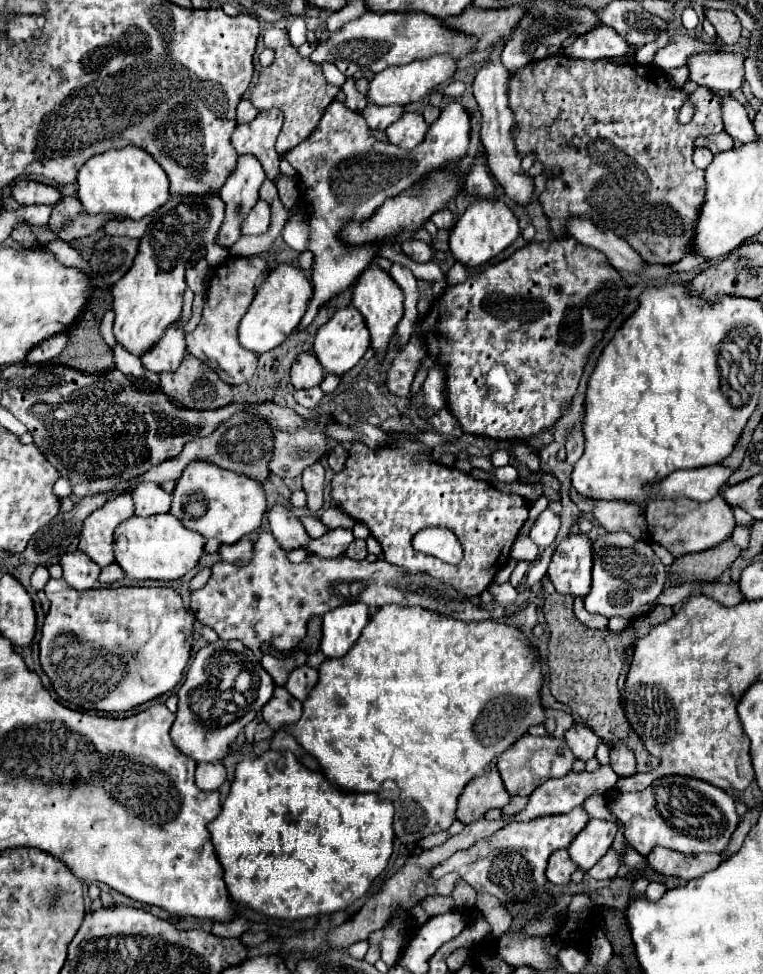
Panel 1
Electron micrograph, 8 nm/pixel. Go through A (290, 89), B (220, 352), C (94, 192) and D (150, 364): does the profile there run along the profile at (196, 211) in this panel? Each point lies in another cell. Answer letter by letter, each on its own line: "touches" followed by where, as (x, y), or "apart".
A: apart
B: touches (220, 263)
C: touches (161, 206)
D: touches (168, 325)

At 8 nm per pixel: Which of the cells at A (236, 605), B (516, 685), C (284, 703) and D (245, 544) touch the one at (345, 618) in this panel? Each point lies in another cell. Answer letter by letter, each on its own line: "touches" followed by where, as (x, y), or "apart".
A: touches (345, 604)
B: touches (353, 644)
C: apart
D: apart

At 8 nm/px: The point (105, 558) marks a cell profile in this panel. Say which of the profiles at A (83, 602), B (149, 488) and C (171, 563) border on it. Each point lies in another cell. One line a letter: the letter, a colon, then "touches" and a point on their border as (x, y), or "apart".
A: apart
B: touches (133, 503)
C: touches (113, 537)

